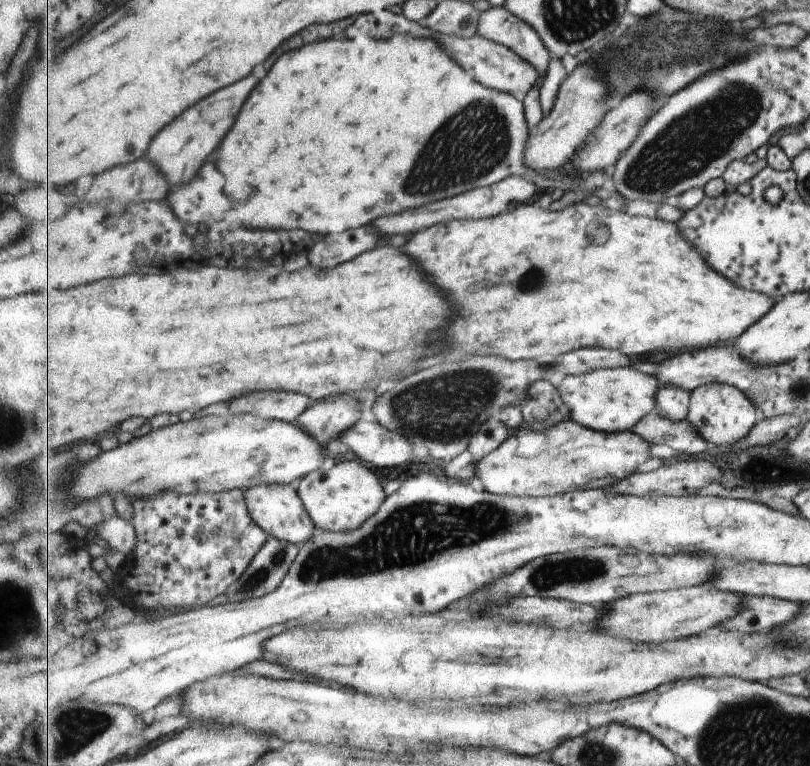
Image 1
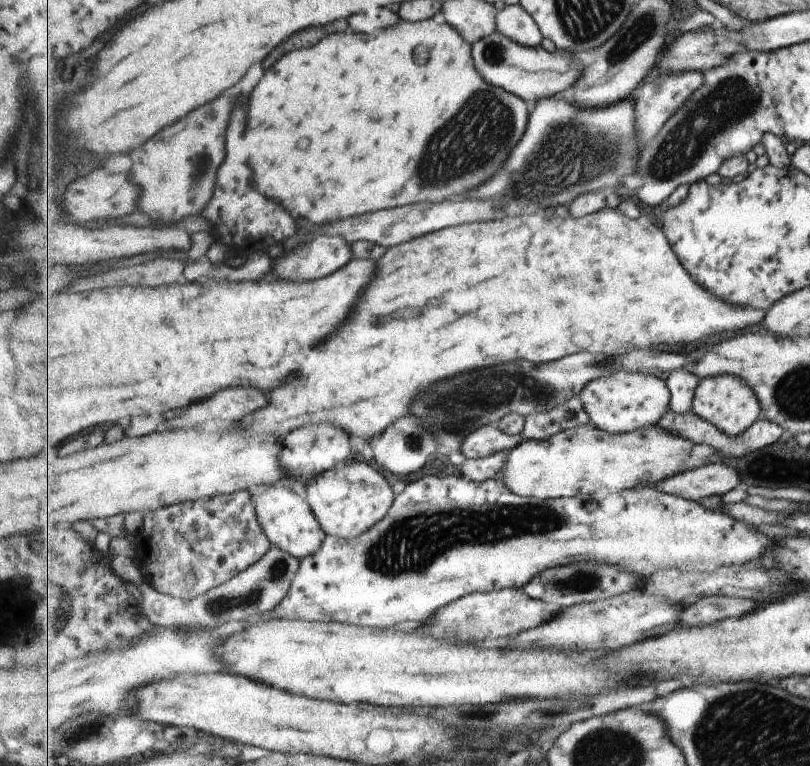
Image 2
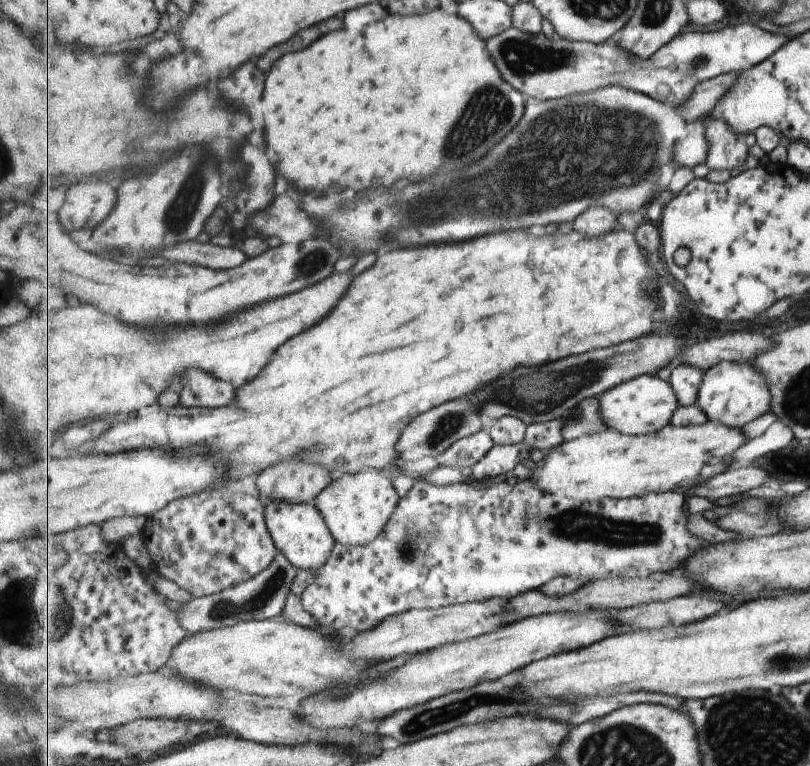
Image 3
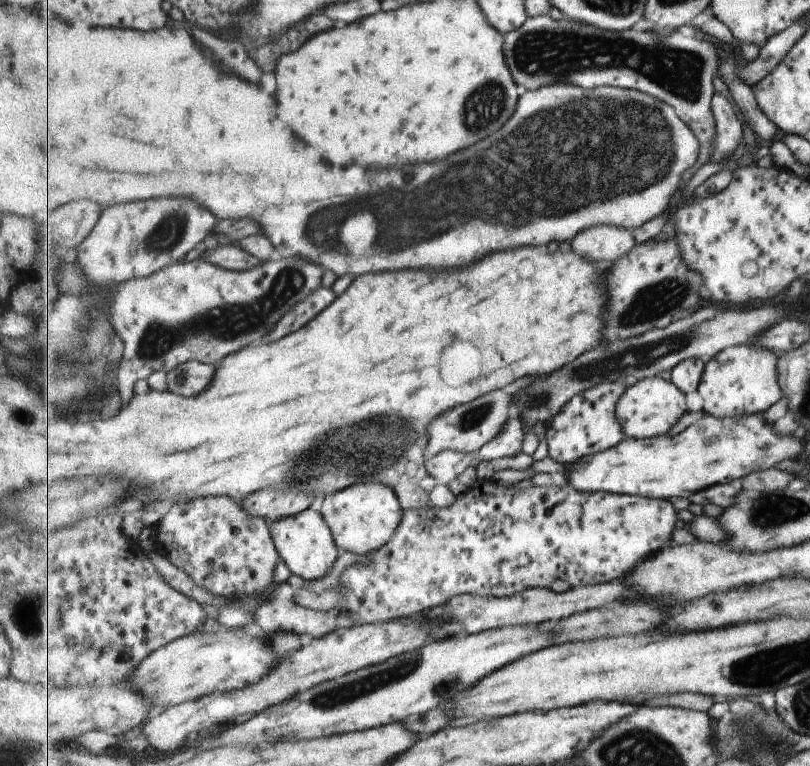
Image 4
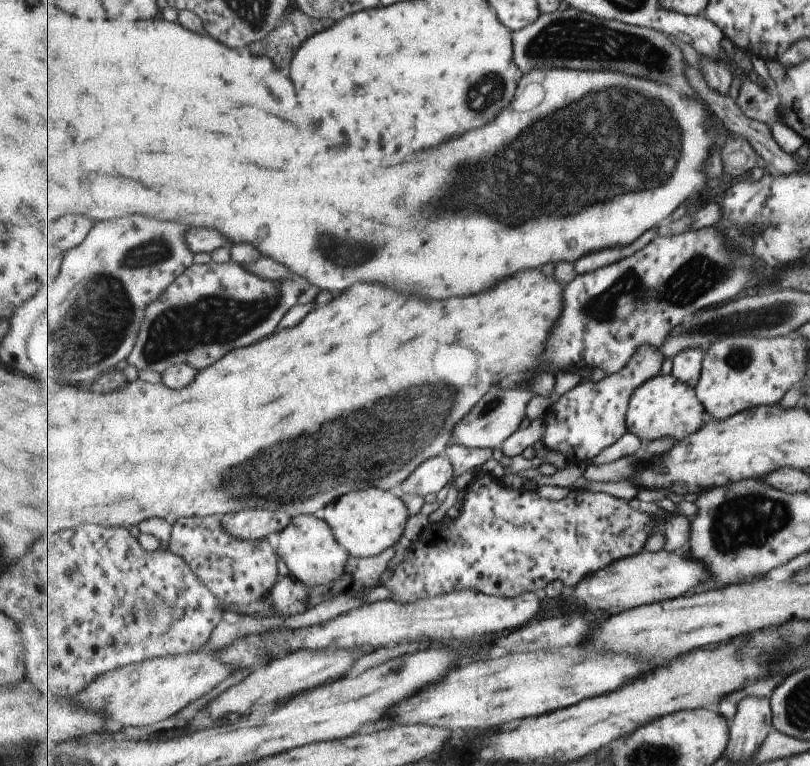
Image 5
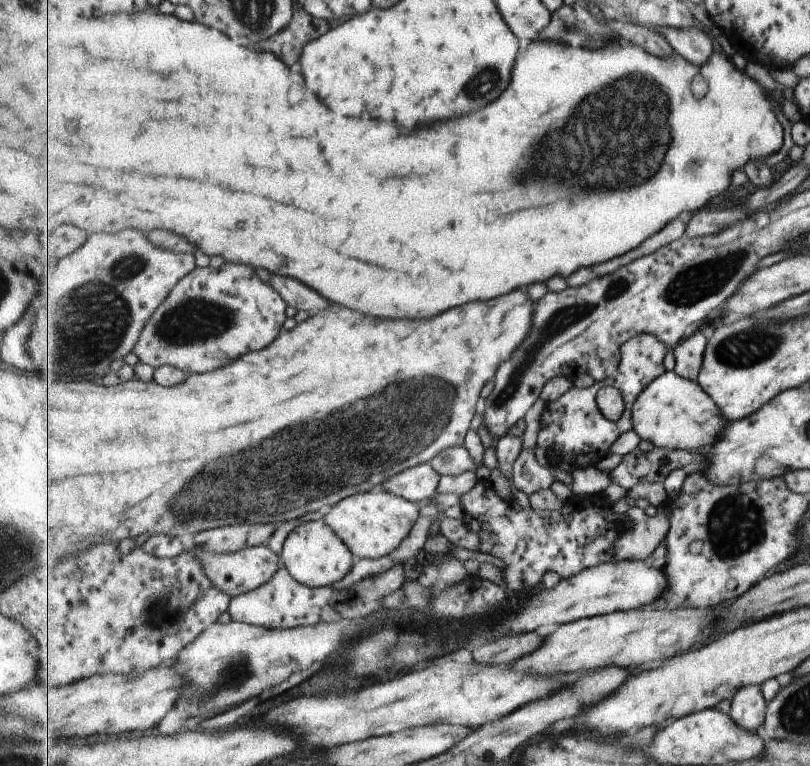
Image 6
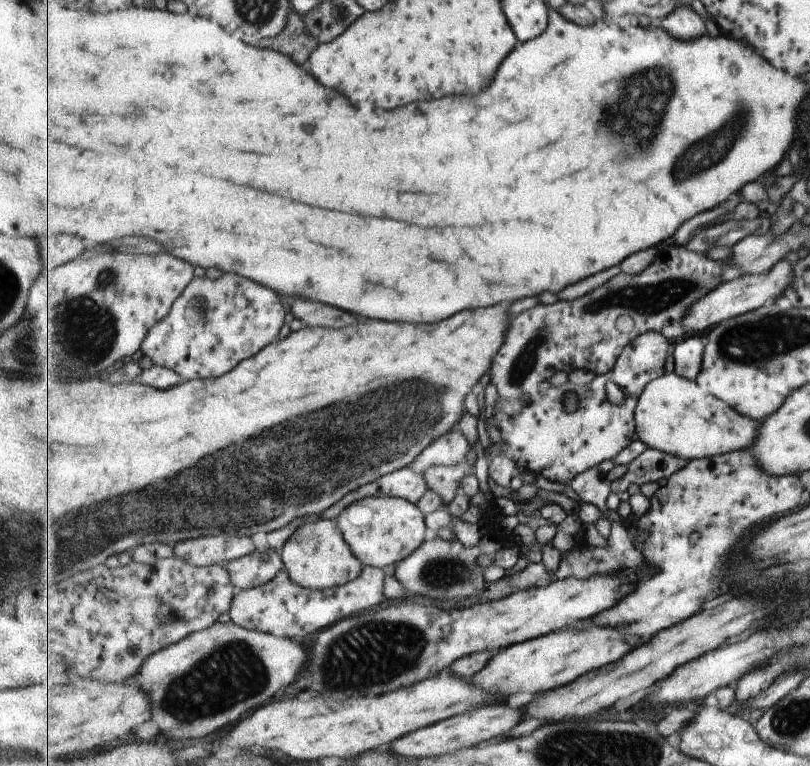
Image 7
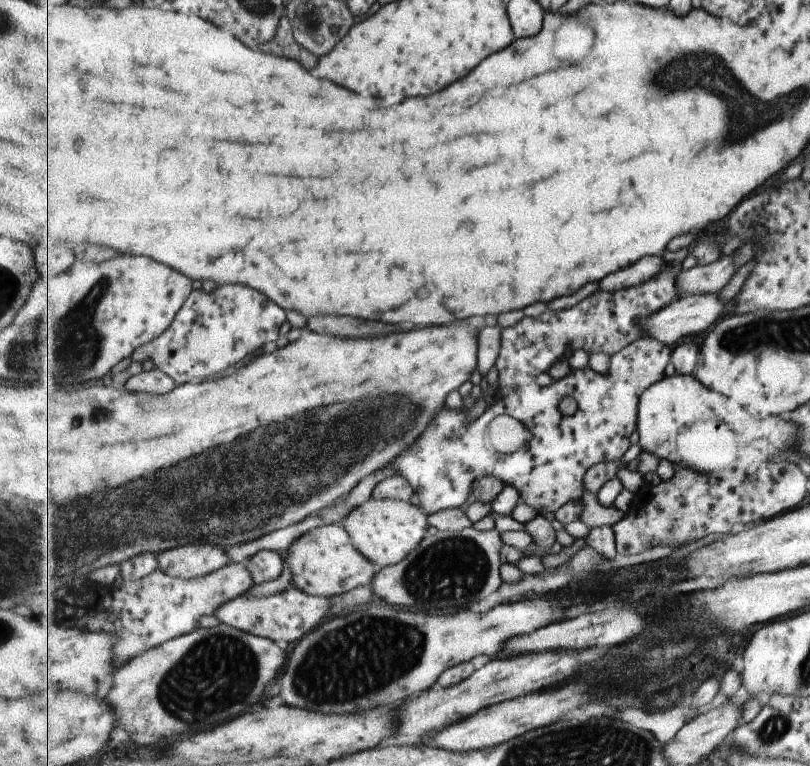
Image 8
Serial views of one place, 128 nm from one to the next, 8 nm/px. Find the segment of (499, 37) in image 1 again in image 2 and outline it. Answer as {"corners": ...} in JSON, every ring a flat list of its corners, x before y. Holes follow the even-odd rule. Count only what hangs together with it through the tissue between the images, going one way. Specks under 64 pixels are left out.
{"corners":[[521,4,509,5,499,11,497,26,497,31,518,43,538,47,543,42,544,34,541,27]]}

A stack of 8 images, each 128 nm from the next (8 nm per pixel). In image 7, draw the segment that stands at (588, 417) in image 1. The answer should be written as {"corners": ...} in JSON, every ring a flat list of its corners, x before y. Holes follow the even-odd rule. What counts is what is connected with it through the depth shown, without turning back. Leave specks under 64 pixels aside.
{"corners":[[676,372,665,373,652,380,640,396,636,408,637,437,648,450,657,449,687,460,727,454,755,444,759,428,763,424,761,420,739,416,737,410,733,410,723,400,719,400,721,404,709,404,707,408,707,400,713,402,713,398,707,396,705,390,695,380,681,378],[709,424,715,424,715,430,713,426,709,430]]}

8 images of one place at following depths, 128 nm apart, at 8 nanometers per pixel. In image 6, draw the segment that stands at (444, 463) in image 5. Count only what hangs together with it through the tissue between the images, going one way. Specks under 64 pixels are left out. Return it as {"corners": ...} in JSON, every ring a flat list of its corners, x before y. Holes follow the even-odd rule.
{"corners":[[423,463,392,476,379,489,389,491,413,502,419,502,431,494,436,494,435,490,437,490,440,476,429,463]]}

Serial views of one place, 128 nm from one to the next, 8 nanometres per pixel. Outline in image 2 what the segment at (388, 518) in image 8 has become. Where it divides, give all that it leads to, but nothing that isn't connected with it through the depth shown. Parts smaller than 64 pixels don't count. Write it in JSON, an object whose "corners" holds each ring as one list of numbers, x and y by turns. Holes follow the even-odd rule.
{"corners":[[358,458,341,470,335,468,314,478,307,485,306,494,326,534,345,540,360,537,379,525,388,516,397,496,379,468]]}

